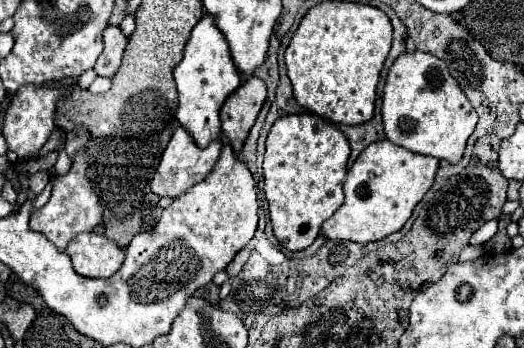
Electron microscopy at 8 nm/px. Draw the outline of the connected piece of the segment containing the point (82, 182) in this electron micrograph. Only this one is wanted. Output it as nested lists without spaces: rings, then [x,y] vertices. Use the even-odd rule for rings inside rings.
[[[80,150],[72,162],[70,172],[56,180],[54,192],[48,204],[34,210],[30,218],[30,228],[46,236],[60,252],[65,251],[70,238],[74,238],[80,232],[92,232],[92,228],[102,222],[102,206],[96,192],[92,190],[90,180],[86,178],[86,168],[88,168],[88,158],[84,150]]]

